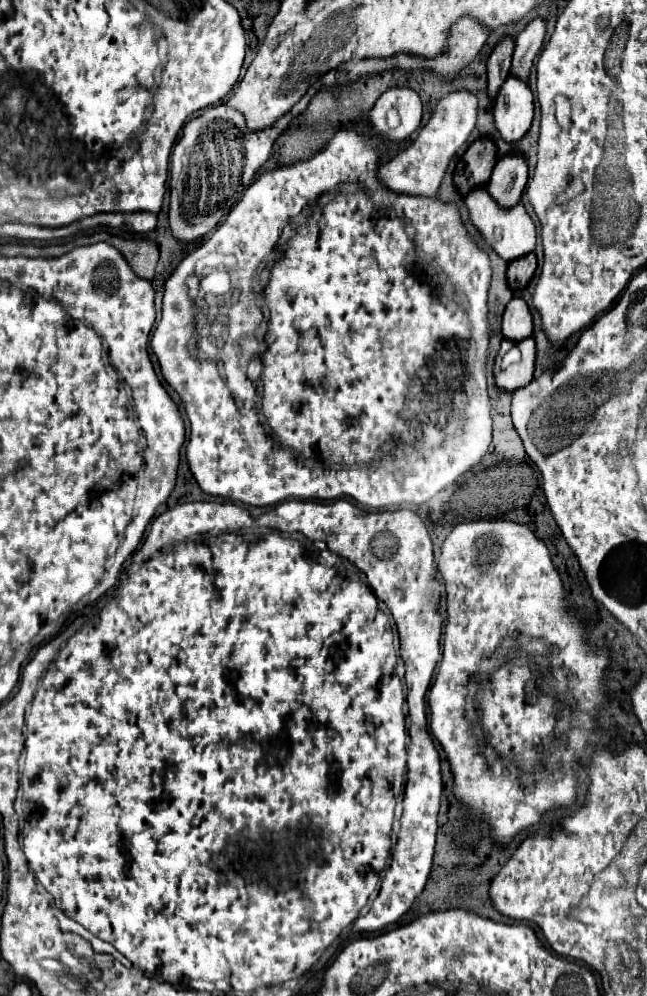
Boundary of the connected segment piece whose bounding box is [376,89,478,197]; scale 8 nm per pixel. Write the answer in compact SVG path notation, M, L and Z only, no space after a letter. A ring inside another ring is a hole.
M462 89L448 93L446 97L440 99L436 105L434 115L430 121L420 129L418 139L398 153L392 161L382 165L378 169L378 179L382 185L394 193L404 193L404 195L418 195L418 197L434 197L438 193L440 181L444 177L444 171L448 167L448 161L454 157L454 153L460 149L460 145L468 139L476 125L476 113L478 113L478 99L474 93Z

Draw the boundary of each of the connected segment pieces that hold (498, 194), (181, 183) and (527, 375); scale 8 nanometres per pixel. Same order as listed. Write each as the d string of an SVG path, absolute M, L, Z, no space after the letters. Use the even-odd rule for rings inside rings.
M512 153L512 155L502 157L496 163L486 189L488 189L490 197L500 207L510 209L520 201L524 187L526 187L526 181L528 181L526 159L522 155Z
M224 103L206 109L200 117L186 123L182 139L174 147L170 161L168 223L172 235L182 243L190 243L212 231L226 217L244 189L252 183L258 169L268 161L274 141L288 127L290 117L284 117L272 129L250 133L242 121L242 115Z
M528 337L526 341L520 341L520 343L512 343L512 341L504 339L500 345L500 351L498 351L498 357L494 361L494 385L500 391L508 391L508 393L528 385L532 381L534 361L536 361L536 347L534 347L532 337ZM510 347L518 347L522 351L522 361L518 365L508 367L506 371L500 371L500 359Z

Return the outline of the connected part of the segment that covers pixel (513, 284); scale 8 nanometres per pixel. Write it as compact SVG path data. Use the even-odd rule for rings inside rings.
M528 253L526 257L520 257L518 261L512 261L508 265L508 271L506 271L510 289L512 291L524 289L530 283L534 271L536 271L536 255L534 253Z

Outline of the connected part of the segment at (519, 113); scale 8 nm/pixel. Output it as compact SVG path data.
M508 77L498 93L498 101L494 103L492 113L500 137L506 143L520 141L528 133L534 117L532 91L528 83Z

